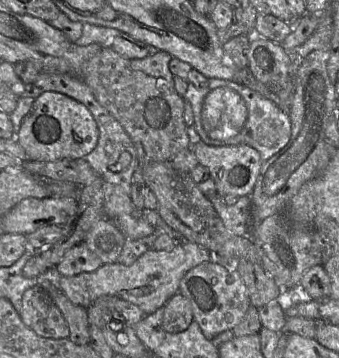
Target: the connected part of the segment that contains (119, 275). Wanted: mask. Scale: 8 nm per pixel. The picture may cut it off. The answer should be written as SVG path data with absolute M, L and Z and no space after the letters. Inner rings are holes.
M177 240L176 244L172 250L149 250L130 266L125 266L118 262L103 263L100 268L93 272L85 272L75 276L61 276L57 282L58 289L60 289L73 304L85 308L100 297L112 296L137 305L146 315L151 314L157 309L163 308L171 297L179 293L180 281L189 270L213 259L213 254L209 250L194 242Z

